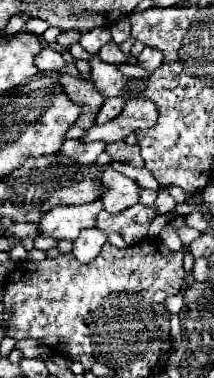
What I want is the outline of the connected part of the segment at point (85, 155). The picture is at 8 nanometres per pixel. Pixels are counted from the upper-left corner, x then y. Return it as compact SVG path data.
M68 139L64 141L62 149L60 149L60 155L64 157L70 157L70 159L76 159L80 165L88 165L88 163L94 163L96 157L104 151L106 143L104 141L92 141L92 143L78 143L76 139Z

